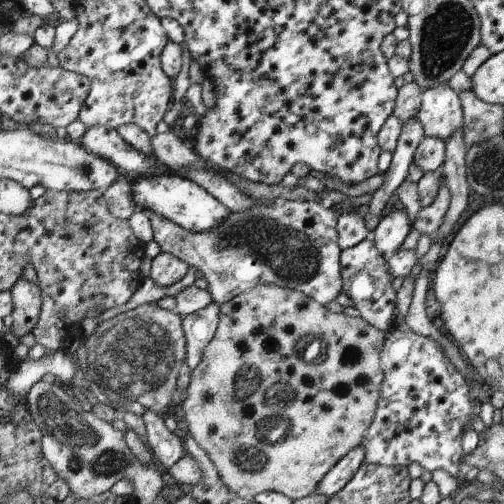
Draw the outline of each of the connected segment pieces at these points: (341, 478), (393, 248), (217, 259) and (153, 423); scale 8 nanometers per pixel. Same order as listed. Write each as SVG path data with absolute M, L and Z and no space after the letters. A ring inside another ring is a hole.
M363 446L352 449L348 454L339 460L335 467L327 472L325 478L315 488L313 494L322 495L329 499L338 494L350 482L350 479L358 472L364 460L365 450Z
M395 209L382 217L372 231L375 244L382 255L389 257L398 251L411 231L413 223L406 210Z
M276 200L269 205L257 205L254 203L249 209L245 211L231 212L231 216L228 219L224 219L223 223L219 224L219 227L214 227L211 231L204 232L192 232L174 221L168 220L166 217L153 213L152 211L146 212L148 218L151 220L153 228L153 238L160 246L161 250L165 253L172 253L176 258L183 260L189 266L197 268L199 276L206 278L208 282L207 290L211 293L211 297L214 303L219 305L227 303L229 300L235 298L240 293L251 291L256 285L259 284L275 284L282 288L291 288L297 291L302 291L306 296L312 297L315 301L319 301L320 304L328 304L332 302L343 290L343 277L342 277L342 249L339 247L339 233L338 233L338 206L326 205L320 200L318 201L301 201L301 200Z
M146 406L142 418L153 459L163 464L163 470L168 470L184 456L184 440L174 434L174 431L171 432L164 423L165 418L150 407Z

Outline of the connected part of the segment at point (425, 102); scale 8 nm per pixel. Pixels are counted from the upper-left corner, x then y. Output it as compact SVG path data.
M448 84L426 89L417 118L425 137L446 142L458 129L464 129L464 112L459 93Z

